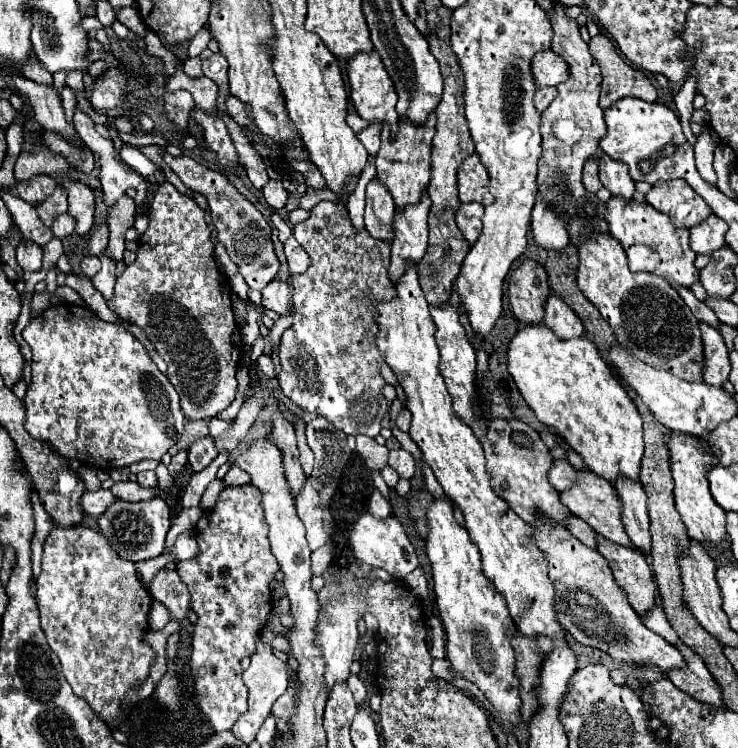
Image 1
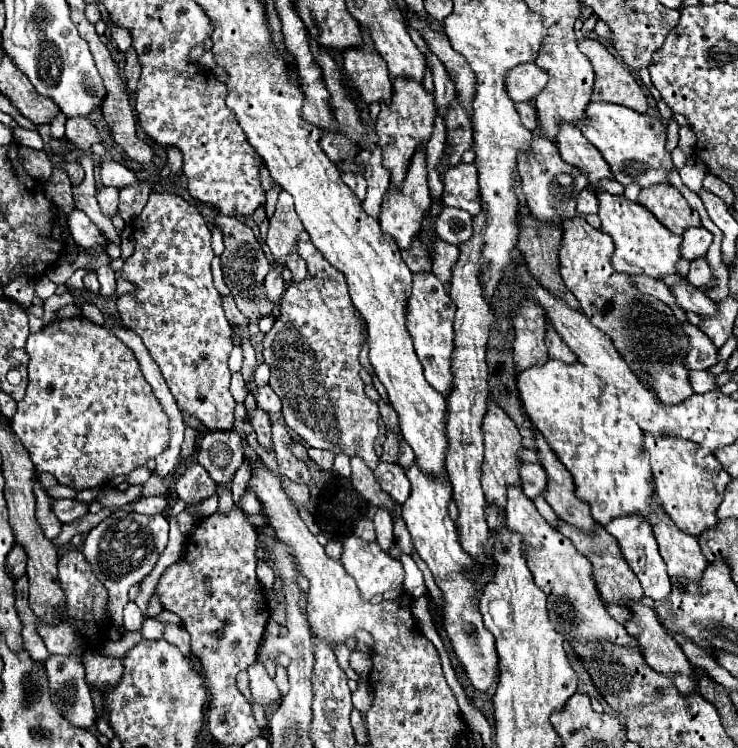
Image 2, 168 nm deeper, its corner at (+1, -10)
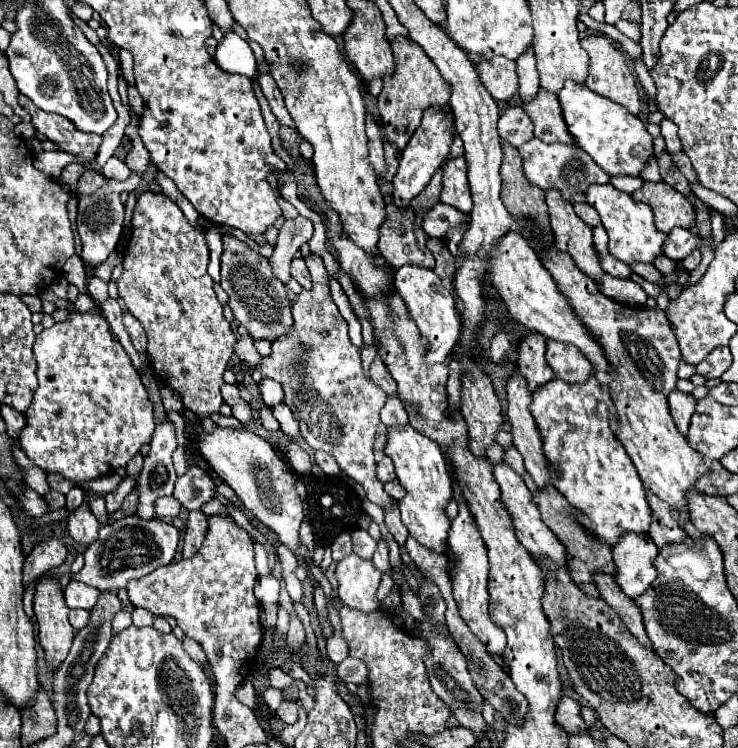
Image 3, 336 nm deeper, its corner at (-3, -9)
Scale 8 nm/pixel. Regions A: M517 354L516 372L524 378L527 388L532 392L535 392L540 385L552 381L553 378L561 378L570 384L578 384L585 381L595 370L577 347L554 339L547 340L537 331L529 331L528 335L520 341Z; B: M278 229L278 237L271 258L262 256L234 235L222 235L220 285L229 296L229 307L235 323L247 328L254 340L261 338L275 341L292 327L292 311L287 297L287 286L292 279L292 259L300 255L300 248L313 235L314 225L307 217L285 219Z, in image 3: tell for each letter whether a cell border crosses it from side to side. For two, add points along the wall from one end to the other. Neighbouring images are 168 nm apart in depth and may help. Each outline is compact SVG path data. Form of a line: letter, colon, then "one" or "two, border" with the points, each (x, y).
A: two, border (547, 340), (545, 344), (545, 359), (556, 377)
B: two, border (269, 258), (268, 262), (274, 276), (286, 286)

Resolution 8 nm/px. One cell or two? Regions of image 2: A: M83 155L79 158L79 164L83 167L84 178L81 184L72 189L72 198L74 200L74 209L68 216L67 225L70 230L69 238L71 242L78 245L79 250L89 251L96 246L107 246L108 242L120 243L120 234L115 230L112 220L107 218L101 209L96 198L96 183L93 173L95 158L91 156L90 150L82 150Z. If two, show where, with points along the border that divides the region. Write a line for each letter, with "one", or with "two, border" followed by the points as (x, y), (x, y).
A: two, border (74, 209), (77, 208), (84, 211), (108, 241)

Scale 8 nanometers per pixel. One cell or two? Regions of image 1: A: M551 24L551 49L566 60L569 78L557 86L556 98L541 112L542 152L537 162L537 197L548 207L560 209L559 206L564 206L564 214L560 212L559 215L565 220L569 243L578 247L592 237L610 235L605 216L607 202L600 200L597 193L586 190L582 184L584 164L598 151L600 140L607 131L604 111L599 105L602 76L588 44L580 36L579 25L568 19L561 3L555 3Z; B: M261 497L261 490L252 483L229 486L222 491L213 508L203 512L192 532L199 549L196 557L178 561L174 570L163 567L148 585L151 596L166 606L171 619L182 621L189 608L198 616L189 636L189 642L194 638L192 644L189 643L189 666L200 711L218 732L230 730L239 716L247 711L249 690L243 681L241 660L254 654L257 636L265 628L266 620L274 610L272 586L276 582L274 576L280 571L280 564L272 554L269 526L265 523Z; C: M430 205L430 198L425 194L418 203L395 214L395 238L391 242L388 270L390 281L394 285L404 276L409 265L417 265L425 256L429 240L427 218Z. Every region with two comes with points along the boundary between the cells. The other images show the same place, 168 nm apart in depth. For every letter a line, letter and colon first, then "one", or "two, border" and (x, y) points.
A: one
B: two, border (175, 567), (181, 581), (188, 590), (189, 605), (191, 607)
C: one

